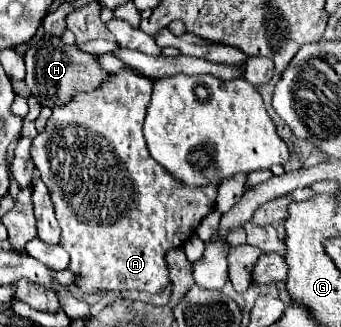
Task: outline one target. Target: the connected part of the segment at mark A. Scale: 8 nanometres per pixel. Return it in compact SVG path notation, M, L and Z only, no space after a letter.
M130 69L110 73L96 91L76 93L68 103L54 107L46 129L32 141L30 155L40 179L50 191L56 219L62 227L60 245L70 253L70 269L80 275L78 287L86 293L162 291L170 283L164 261L166 251L180 247L186 239L190 239L200 221L216 205L216 183L208 183L208 187L180 187L180 183L176 183L176 179L172 179L172 175L168 175L168 171L164 171L164 167L148 155L142 123L150 95L150 79L140 77Z

